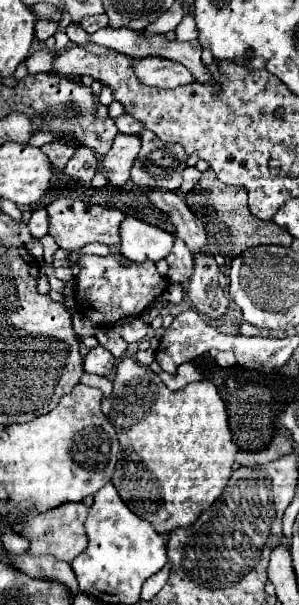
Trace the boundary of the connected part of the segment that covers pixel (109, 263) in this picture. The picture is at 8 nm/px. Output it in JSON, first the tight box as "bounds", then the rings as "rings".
{"bounds":[76,252,168,326],"rings":[[[120,252],[108,256],[82,256],[78,260],[80,274],[76,276],[76,302],[82,312],[98,326],[108,326],[124,316],[140,316],[152,302],[156,302],[168,286],[168,280],[158,274],[154,262],[130,262]]]}

